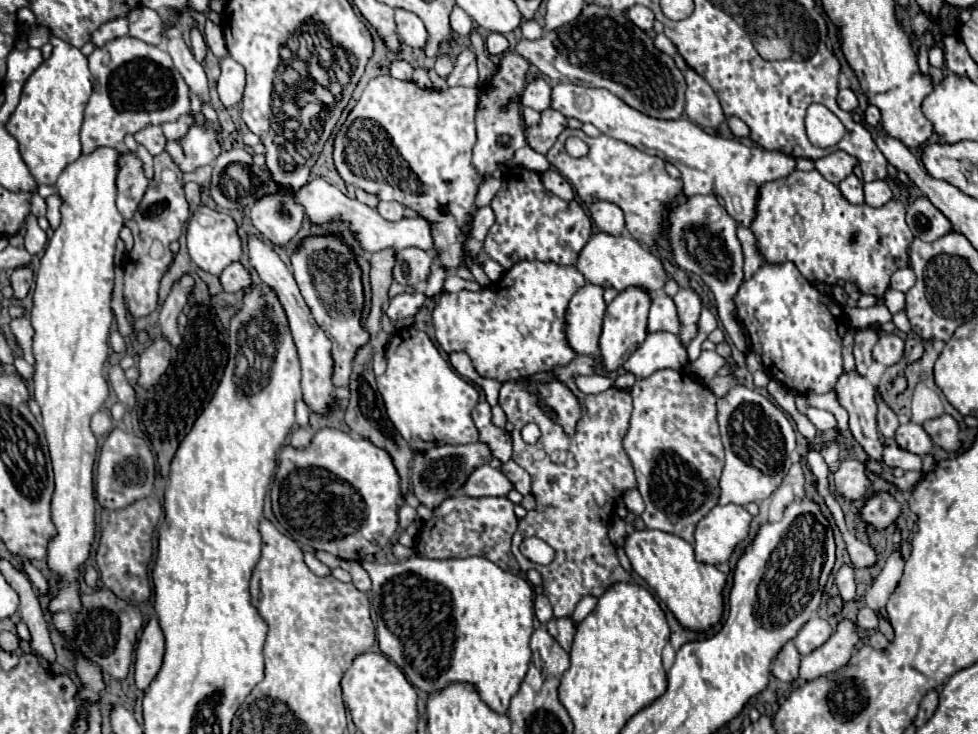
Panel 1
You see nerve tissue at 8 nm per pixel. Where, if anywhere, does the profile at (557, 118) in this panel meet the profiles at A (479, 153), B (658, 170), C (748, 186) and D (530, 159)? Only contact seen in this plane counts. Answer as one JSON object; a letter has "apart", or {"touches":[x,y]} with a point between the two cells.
{"A":{"touches":[525,135]},"B":{"touches":[556,140]},"C":{"touches":[560,112]},"D":{"touches":[536,150]}}

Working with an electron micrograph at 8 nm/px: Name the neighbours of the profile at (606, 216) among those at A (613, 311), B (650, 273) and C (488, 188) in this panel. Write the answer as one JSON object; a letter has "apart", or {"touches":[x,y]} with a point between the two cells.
{"A":"apart","B":{"touches":[610,233]},"C":"apart"}

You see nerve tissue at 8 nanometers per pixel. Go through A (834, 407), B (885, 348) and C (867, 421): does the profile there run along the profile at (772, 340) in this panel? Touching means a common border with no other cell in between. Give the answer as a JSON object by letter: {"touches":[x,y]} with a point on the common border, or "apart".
{"A":{"touches":[820,393]},"B":"apart","C":{"touches":[838,380]}}

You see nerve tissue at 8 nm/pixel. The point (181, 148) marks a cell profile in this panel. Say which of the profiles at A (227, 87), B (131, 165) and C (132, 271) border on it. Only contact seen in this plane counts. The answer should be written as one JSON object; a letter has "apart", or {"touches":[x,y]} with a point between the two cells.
{"A":"apart","B":"apart","C":{"touches":[173,161]}}

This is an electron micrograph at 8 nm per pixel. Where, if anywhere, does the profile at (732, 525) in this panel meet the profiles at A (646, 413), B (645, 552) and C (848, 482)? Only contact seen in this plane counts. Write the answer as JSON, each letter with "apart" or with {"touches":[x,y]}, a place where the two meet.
{"A":{"touches":[699,521]},"B":{"touches":[699,561]},"C":"apart"}

